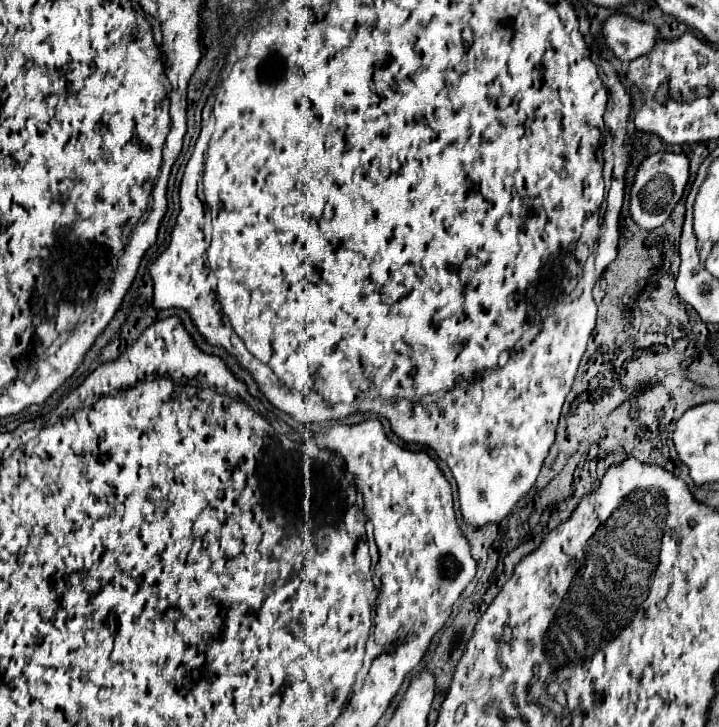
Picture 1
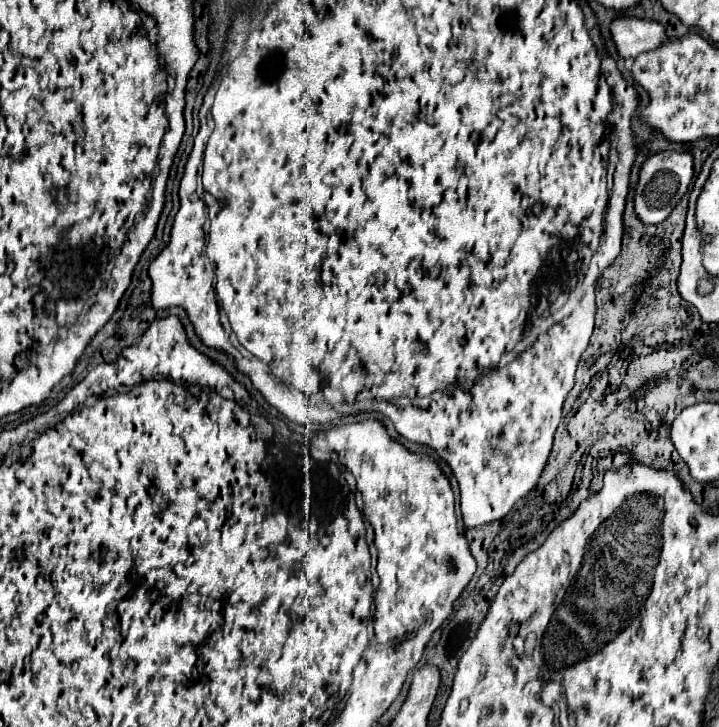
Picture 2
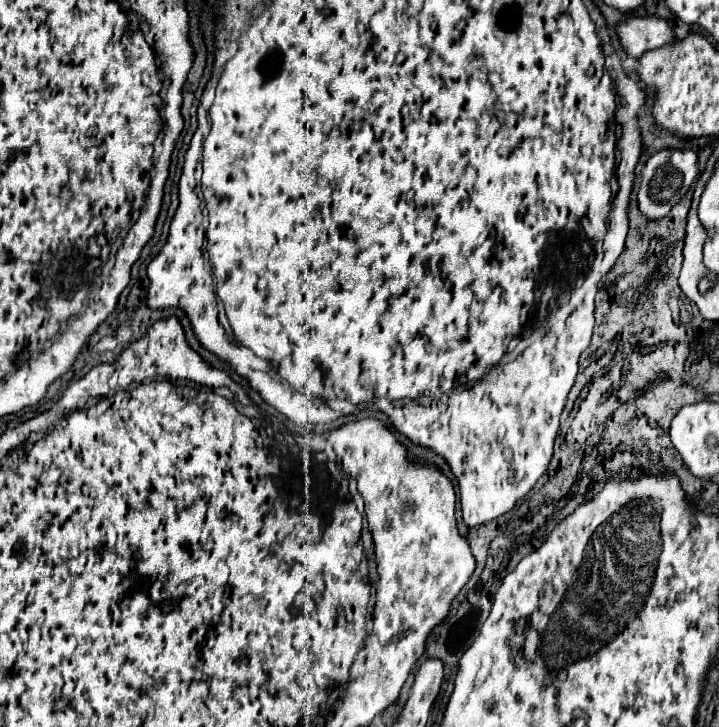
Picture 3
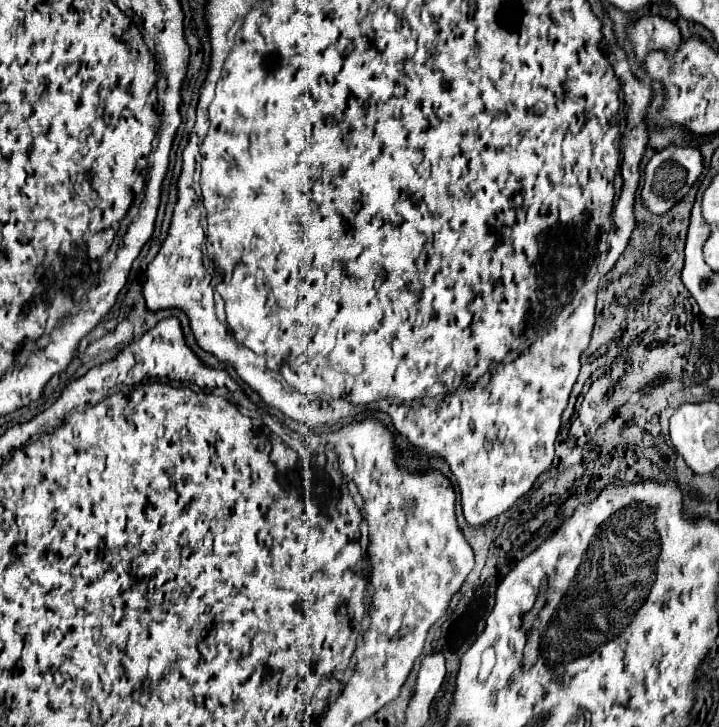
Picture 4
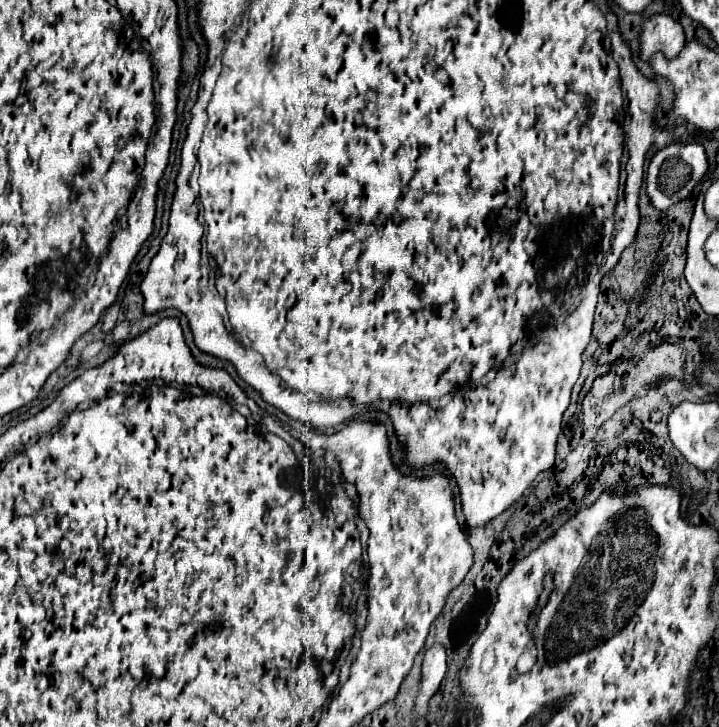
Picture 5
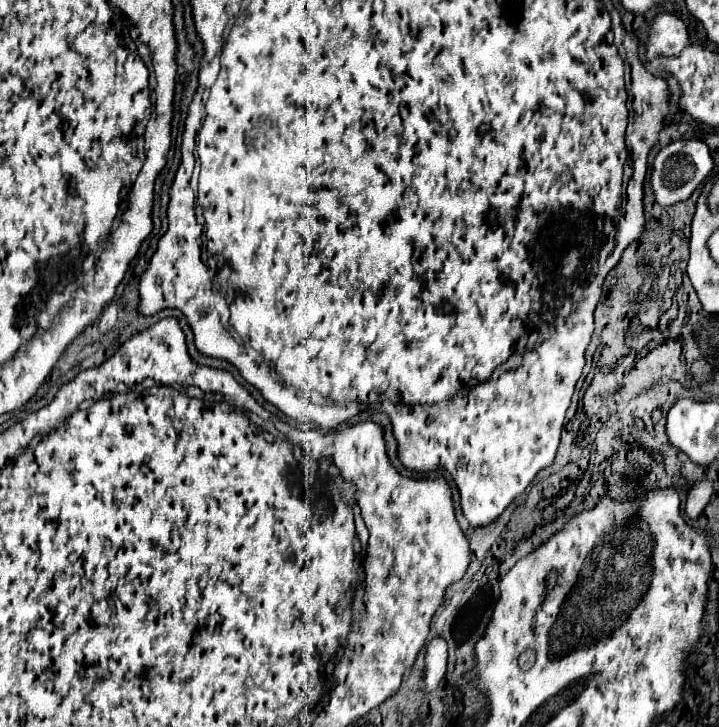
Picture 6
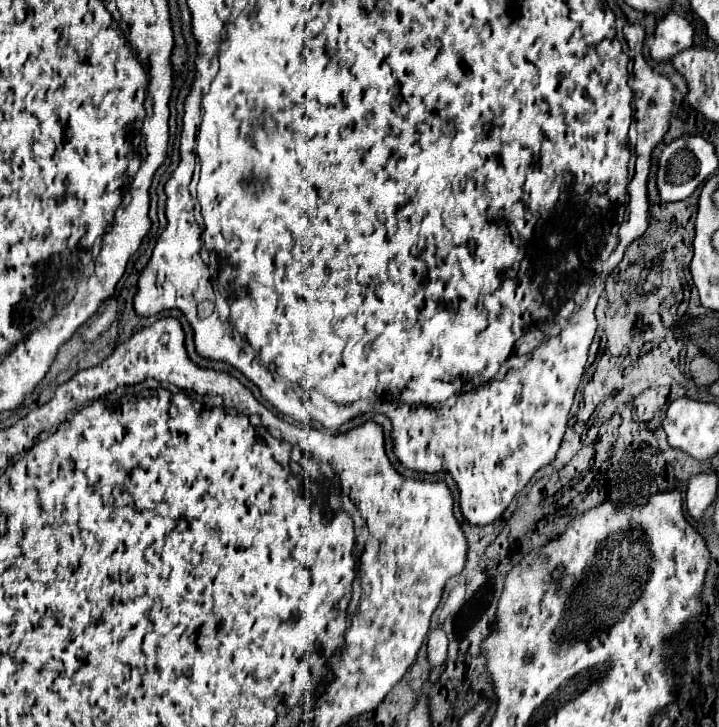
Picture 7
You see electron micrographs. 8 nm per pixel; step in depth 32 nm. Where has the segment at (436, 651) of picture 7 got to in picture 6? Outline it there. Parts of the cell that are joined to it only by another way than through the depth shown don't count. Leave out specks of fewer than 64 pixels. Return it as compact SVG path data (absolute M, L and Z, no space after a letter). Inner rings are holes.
M434 636L426 646L426 676L424 676L424 688L426 692L434 690L444 672L446 672L446 640L442 636Z

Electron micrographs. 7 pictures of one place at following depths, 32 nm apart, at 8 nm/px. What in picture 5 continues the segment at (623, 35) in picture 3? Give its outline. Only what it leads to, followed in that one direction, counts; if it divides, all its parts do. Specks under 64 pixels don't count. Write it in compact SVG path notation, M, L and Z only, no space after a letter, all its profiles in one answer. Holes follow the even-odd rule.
M656 14L642 24L642 36L640 36L642 60L650 60L656 52L674 58L684 48L684 44L686 34L682 24L668 14Z

